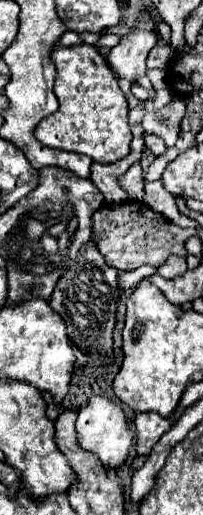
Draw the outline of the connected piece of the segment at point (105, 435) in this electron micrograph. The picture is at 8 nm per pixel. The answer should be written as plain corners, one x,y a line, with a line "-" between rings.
93,396
89,402
87,402
87,408
79,412
79,418
77,418
77,442
83,450
95,454
101,464
107,468
107,470
117,470
125,464
127,460
127,454
131,450
131,444
133,444
133,430
127,428
127,418
123,414
123,410
113,404
109,398
105,396

